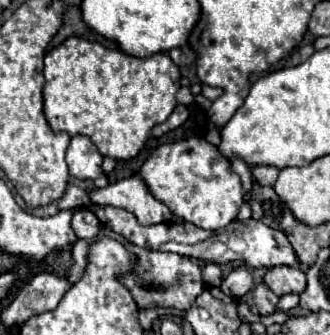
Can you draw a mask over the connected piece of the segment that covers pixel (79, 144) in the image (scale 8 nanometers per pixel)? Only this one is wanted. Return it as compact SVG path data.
M83 135L71 139L71 145L67 149L67 165L69 165L69 173L77 179L101 177L101 157L99 155L87 157L87 137Z

